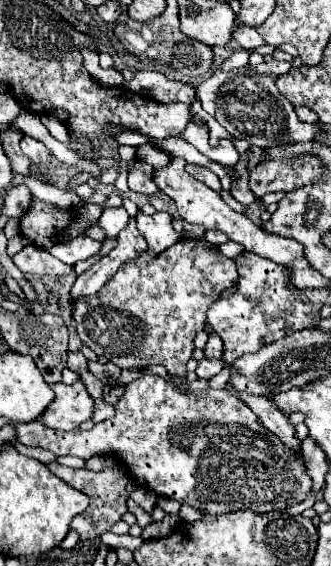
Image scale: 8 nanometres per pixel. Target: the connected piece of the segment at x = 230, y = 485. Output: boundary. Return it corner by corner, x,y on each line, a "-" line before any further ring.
142,375
134,383
126,385
124,395
118,399
114,407
116,415
112,419
96,423
90,431
72,429
66,433
48,429
40,425
40,421
24,425
18,423
18,441
24,445
48,449
56,455
74,455
84,461
94,455
112,455
128,469
128,475
138,485
148,487
156,495
180,501
182,505
192,505
194,509
208,515
232,511
278,511
282,507
288,507
290,503
302,501
310,491
312,479
306,473
306,465
300,453
290,449
270,429
266,429
262,421
254,417
252,409
244,405
238,397
230,395
226,389
208,389
204,397
196,397
176,387
168,387
166,381
158,375

